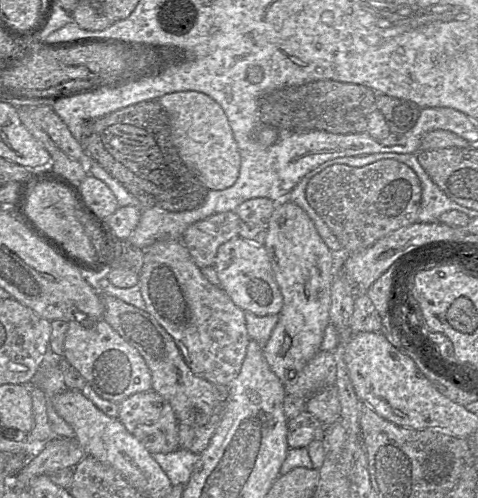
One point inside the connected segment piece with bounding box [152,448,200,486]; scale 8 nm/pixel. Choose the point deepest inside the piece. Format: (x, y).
(178, 465)

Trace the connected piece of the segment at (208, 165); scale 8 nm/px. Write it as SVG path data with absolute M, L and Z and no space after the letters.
M197 91L165 94L157 99L171 120L172 141L187 166L208 190L224 190L237 181L241 158L228 119L208 95Z

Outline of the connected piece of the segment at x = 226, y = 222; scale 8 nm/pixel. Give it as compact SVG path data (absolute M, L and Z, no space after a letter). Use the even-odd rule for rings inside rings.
M221 212L191 224L181 238L200 268L214 266L219 246L239 236L241 219L235 212Z

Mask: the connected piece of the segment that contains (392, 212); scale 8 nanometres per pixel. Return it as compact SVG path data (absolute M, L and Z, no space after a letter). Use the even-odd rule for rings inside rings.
M394 159L379 160L363 167L335 164L310 179L306 199L336 236L343 253L351 255L418 221L422 184L409 166Z

